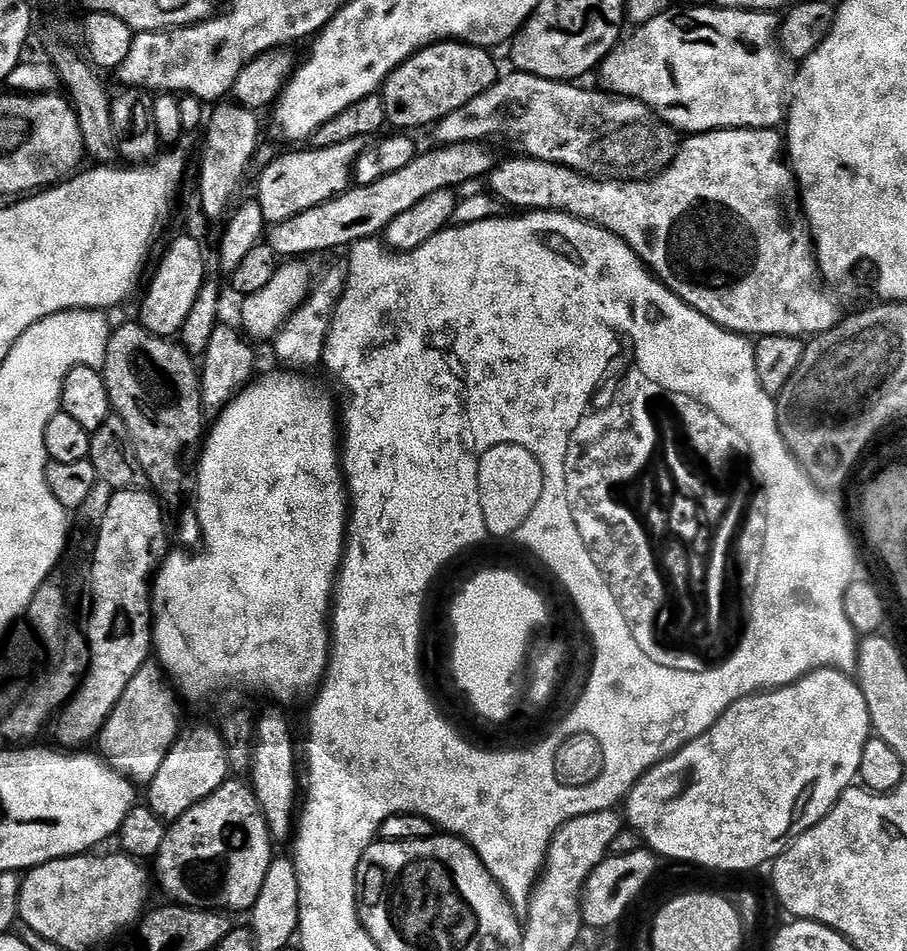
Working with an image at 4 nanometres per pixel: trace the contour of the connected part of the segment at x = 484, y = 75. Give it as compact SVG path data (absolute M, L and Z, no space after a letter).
M441 42L429 44L396 67L382 85L386 121L396 130L435 125L443 116L466 106L498 79L493 53L475 44Z

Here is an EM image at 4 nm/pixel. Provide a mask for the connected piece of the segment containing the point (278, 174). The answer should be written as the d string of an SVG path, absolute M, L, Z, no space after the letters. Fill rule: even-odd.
M364 140L338 142L338 146L309 147L308 152L288 152L272 160L260 176L260 189L254 192L269 225L297 216L348 191L354 180L356 160L364 153Z

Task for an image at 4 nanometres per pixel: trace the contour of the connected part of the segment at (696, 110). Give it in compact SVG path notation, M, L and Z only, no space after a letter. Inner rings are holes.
M713 6L713 8L688 8L685 12L671 12L665 10L659 12L654 18L650 18L644 24L635 29L632 37L625 39L616 45L606 59L601 62L598 69L598 77L605 89L611 95L640 100L667 127L680 134L699 134L702 132L718 132L722 128L775 128L779 129L786 120L786 101L790 96L790 72L784 69L785 57L782 55L777 41L774 39L773 29L777 27L778 20L771 12L743 12L742 10L730 10Z

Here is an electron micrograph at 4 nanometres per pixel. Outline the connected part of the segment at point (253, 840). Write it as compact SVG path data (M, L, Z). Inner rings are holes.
M235 779L225 780L222 787L214 790L214 794L198 802L198 806L186 810L186 814L182 814L182 818L174 821L165 831L160 852L154 858L154 865L156 864L156 876L160 879L160 888L169 896L169 901L185 908L221 914L247 913L254 906L262 890L266 870L270 870L274 859L274 841L262 818L255 792L247 783L239 784Z

